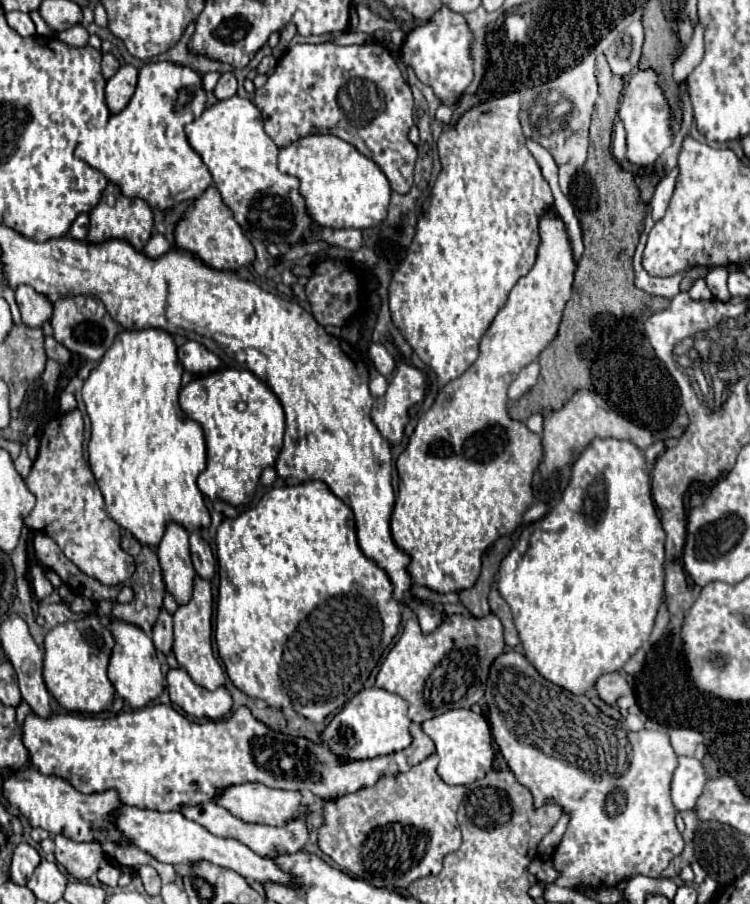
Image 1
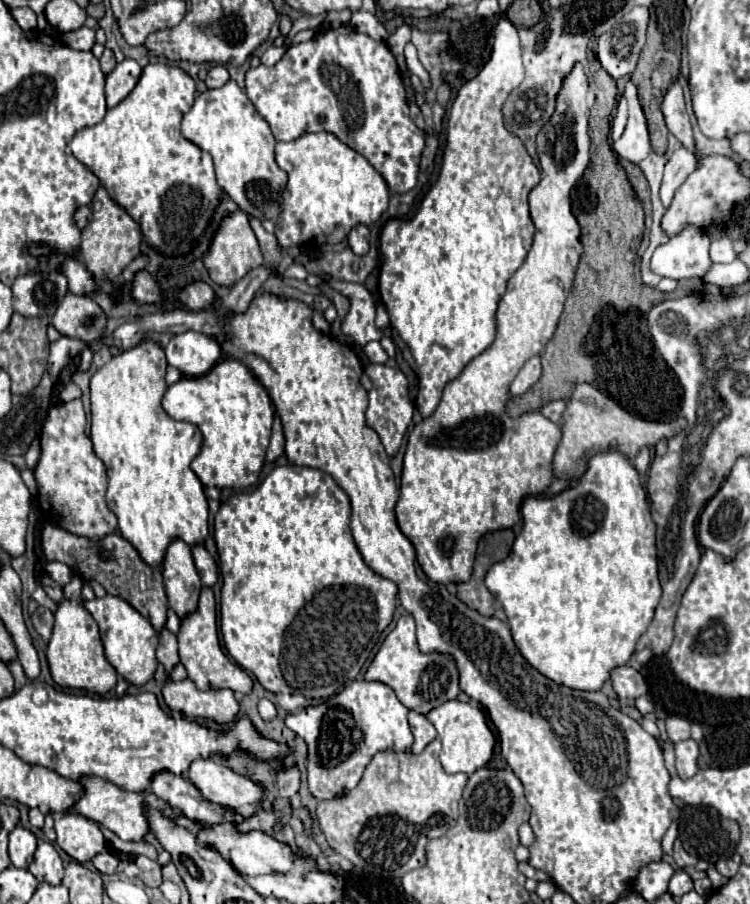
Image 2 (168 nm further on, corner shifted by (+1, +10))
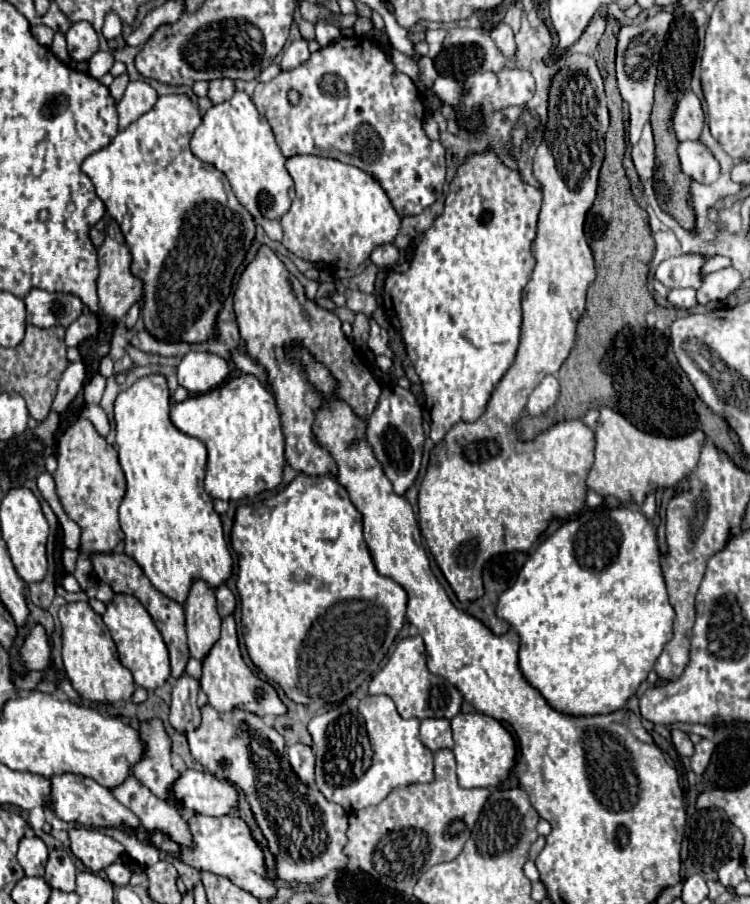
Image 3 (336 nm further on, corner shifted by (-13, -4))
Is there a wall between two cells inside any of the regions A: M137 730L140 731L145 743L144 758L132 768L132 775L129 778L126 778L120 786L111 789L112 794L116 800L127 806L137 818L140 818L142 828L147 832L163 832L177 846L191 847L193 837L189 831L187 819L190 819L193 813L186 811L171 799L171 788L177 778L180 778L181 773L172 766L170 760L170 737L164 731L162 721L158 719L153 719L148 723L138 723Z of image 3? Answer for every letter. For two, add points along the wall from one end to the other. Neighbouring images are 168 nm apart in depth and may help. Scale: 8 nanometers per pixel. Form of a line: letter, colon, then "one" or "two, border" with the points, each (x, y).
A: two, border (132, 775), (137, 777), (157, 797), (171, 804), (186, 819)

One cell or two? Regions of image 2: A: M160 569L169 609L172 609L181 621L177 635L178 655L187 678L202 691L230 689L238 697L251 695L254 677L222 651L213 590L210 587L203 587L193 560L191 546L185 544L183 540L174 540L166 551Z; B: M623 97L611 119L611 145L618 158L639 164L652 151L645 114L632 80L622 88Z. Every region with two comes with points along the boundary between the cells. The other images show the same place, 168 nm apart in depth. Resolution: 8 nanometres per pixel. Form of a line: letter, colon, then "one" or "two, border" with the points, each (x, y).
A: two, border (203, 587), (199, 592), (197, 608), (180, 620)
B: two, border (624, 96), (626, 101), (625, 126), (619, 137), (611, 141)

